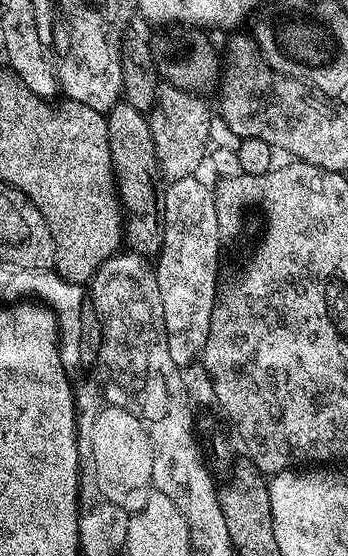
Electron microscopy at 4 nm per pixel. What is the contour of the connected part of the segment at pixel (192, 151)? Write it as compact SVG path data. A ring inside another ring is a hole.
M160 84L159 98L149 114L149 120L153 131L153 147L157 151L159 171L164 178L176 181L182 177L190 177L196 172L195 168L200 165L202 159L204 162L207 153L205 144L208 143L211 133L211 117L213 121L212 110L211 113L207 110L206 103L199 98L199 95L186 89L179 89L176 85Z

